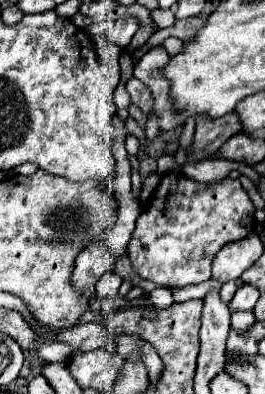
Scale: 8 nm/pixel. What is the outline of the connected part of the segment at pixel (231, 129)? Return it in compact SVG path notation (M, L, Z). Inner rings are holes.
M230 112L228 116L222 116L218 120L208 120L208 116L200 116L196 118L196 134L190 152L198 160L204 160L208 154L216 152L220 144L224 144L224 140L238 132L242 132L242 124L236 112Z

